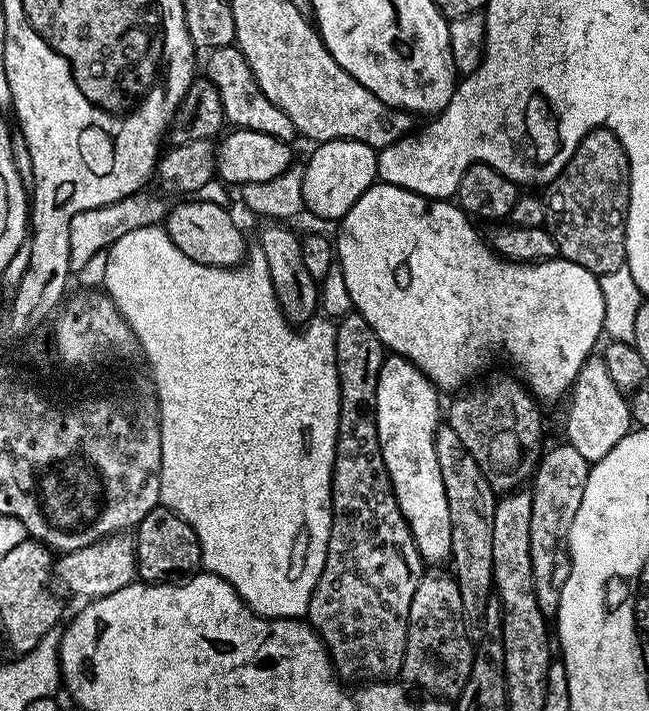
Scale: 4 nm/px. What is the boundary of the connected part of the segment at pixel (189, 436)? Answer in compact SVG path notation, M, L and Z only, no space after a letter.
M155 226L142 229L131 230L128 234L123 234L117 241L111 244L106 250L100 250L94 254L85 265L74 274L75 281L78 280L81 287L88 290L94 290L98 287L106 289L113 302L118 306L118 310L122 314L122 318L126 318L126 322L134 330L134 334L140 343L140 351L143 359L148 359L148 364L152 367L150 371L150 380L154 385L156 393L156 401L160 404L160 433L162 434L162 466L160 467L160 504L168 508L174 514L181 516L187 524L194 530L194 534L198 534L198 542L200 543L200 562L201 565L211 575L222 578L235 590L241 600L247 604L250 611L256 613L257 617L267 618L269 620L295 620L304 618L308 615L308 603L312 597L314 586L318 582L318 578L322 574L322 566L326 562L326 550L328 549L328 539L330 538L330 526L332 525L332 467L334 466L334 454L336 453L336 439L338 438L338 418L340 417L340 383L338 382L338 366L336 365L336 324L328 318L316 318L311 321L303 329L304 340L300 340L300 336L295 327L288 323L284 312L280 308L279 302L276 301L274 294L274 286L270 282L270 274L268 273L268 263L262 254L259 246L253 247L247 253L246 259L239 266L234 268L211 268L205 264L194 262L190 258L186 258L186 254L182 254L182 250L178 250L176 243L168 237L167 231L163 227Z

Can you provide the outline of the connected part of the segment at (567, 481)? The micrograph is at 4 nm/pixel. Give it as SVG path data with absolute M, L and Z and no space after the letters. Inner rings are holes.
M560 442L557 448L543 453L536 471L530 480L532 505L530 506L530 563L534 569L534 595L538 598L538 606L546 618L555 617L558 602L562 602L562 586L566 586L566 578L570 578L572 559L568 553L568 535L574 522L574 514L578 514L578 506L582 506L582 493L586 490L589 462L574 450L567 442Z

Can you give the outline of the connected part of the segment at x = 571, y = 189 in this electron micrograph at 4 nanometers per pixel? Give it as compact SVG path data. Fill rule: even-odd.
M595 128L592 132L588 132L582 138L582 142L578 142L578 146L572 149L570 158L566 162L566 166L562 166L562 170L553 178L548 185L546 191L543 193L542 199L544 201L544 218L546 227L550 235L554 238L556 243L556 251L561 257L570 262L574 262L578 266L582 266L586 270L593 272L597 278L610 274L614 270L625 267L626 264L626 234L624 233L624 223L628 221L628 205L630 203L630 166L628 165L628 155L622 146L622 142L618 142L618 138L610 130L605 128Z

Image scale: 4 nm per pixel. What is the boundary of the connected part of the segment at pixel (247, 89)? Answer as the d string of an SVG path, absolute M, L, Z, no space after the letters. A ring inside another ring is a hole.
M233 46L231 48L214 48L207 53L208 72L206 79L214 84L218 90L218 98L222 100L222 110L224 119L233 129L245 128L254 130L258 134L270 134L270 138L278 138L285 142L292 142L297 139L298 133L294 122L262 94L246 58L240 49ZM295 138L295 139L294 139Z

